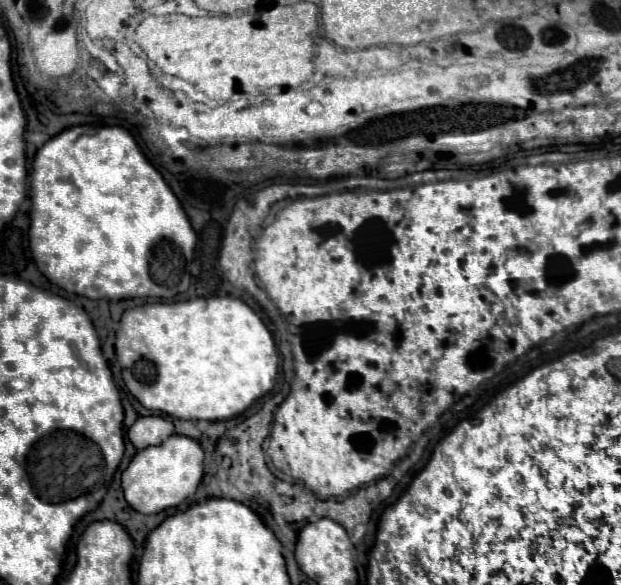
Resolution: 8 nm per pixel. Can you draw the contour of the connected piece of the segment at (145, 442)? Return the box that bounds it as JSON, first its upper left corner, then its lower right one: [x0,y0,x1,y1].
[129,416,175,450]

